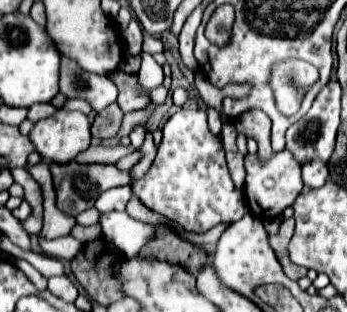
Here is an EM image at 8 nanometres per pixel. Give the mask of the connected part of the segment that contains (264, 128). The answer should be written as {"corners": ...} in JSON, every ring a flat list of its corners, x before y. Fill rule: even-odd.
{"corners":[[249,110,245,114,241,114,237,120,233,120,237,132,245,134,247,138,255,138,259,144,259,152,261,158,263,156,271,156,271,120,265,112,261,110]]}

